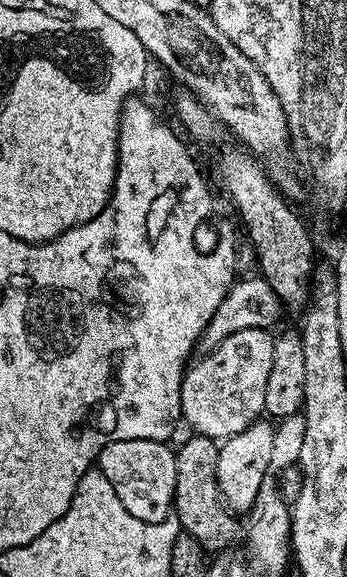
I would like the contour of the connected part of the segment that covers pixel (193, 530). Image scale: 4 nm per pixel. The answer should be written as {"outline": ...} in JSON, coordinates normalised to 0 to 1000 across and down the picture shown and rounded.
{"outline":[[[550,754],[550,759],[542,761],[539,766],[530,768],[527,773],[513,773],[504,801],[510,802],[510,844],[504,846],[504,873],[499,877],[499,896],[510,905],[519,919],[524,922],[542,924],[545,927],[556,927],[556,934],[568,934],[568,941],[579,950],[588,951],[599,960],[628,962],[646,955],[666,955],[680,950],[677,943],[692,943],[695,932],[703,929],[706,917],[695,908],[692,898],[680,894],[680,891],[669,889],[663,882],[657,882],[648,870],[643,870],[640,861],[631,858],[631,839],[625,837],[625,789],[631,787],[631,771],[622,769],[611,759],[602,757],[576,757],[571,754]]]}

